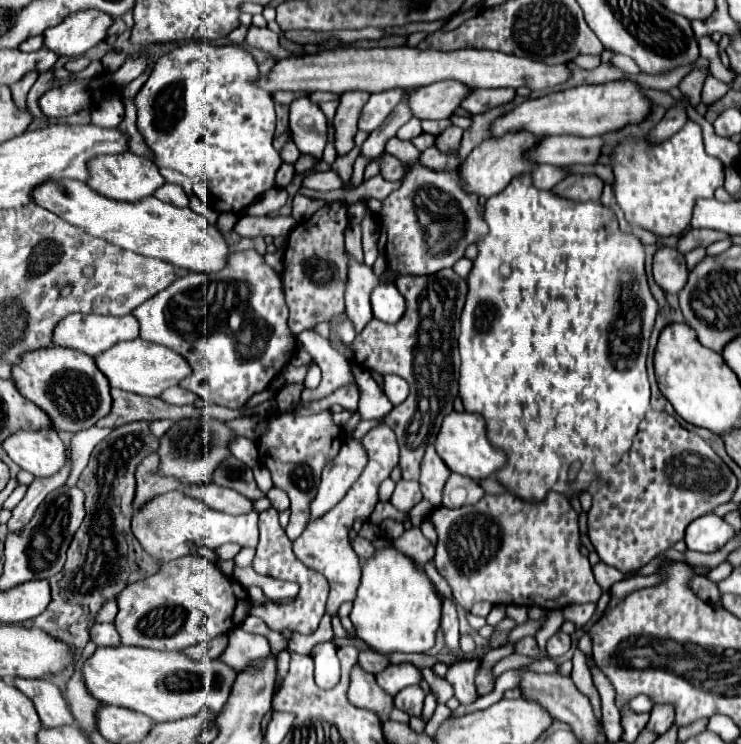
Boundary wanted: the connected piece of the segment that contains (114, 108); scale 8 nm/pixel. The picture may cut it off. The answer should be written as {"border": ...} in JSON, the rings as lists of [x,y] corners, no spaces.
{"border":[[[116,97],[109,101],[104,101],[97,110],[91,112],[91,122],[95,126],[119,126],[124,118],[124,105],[120,99]]]}

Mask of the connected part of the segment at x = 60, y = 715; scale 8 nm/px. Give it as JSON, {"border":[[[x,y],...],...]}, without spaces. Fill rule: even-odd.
{"border":[[[15,678],[13,684],[35,704],[43,728],[59,728],[75,722],[61,696],[61,690],[53,682]]]}

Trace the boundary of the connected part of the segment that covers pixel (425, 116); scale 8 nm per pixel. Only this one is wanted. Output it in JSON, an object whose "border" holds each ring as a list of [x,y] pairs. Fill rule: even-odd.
{"border":[[[435,82],[423,88],[417,88],[409,98],[409,106],[419,120],[443,120],[451,118],[459,108],[463,98],[473,90],[463,82]]]}

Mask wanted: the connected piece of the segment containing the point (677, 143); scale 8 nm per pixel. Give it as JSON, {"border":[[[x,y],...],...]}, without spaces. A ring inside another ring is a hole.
{"border":[[[691,120],[659,146],[649,146],[645,140],[635,138],[625,140],[615,150],[611,166],[615,172],[615,198],[625,212],[625,220],[655,236],[683,234],[697,198],[713,198],[713,192],[725,180],[723,162],[705,152],[701,126]]]}

